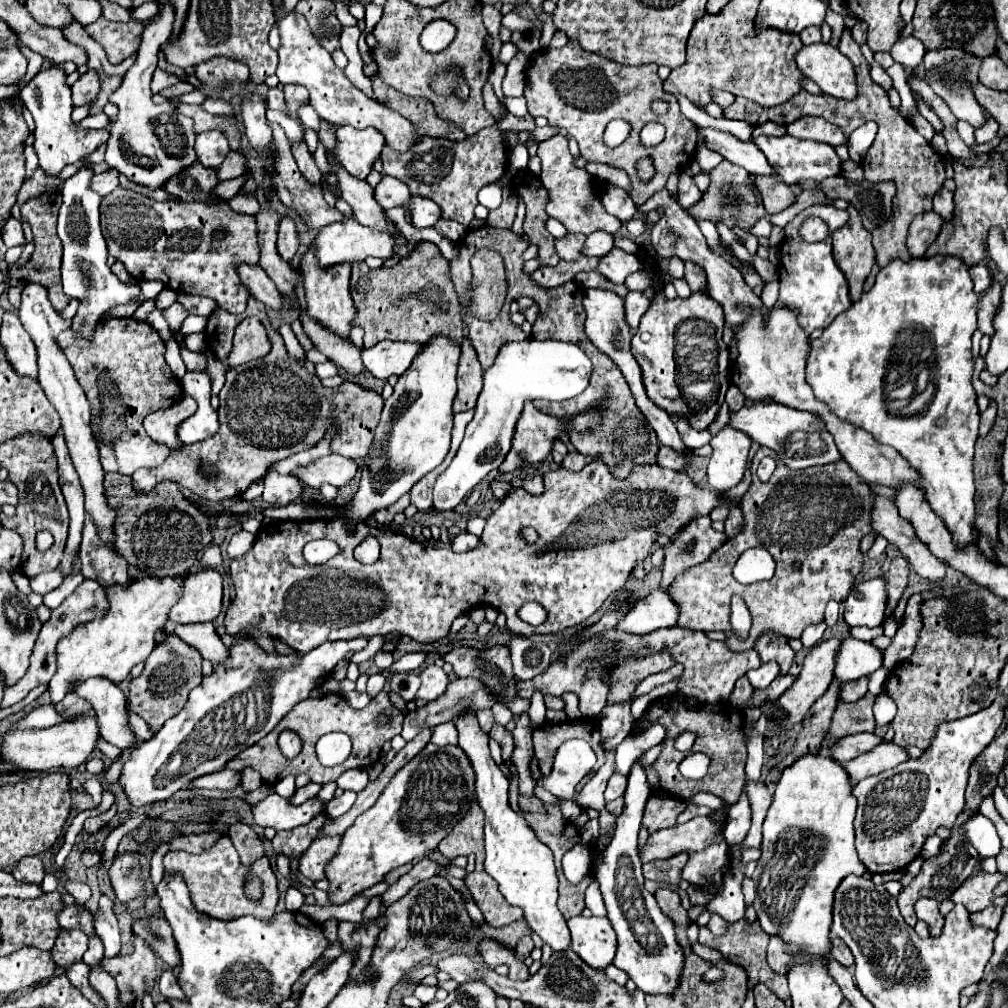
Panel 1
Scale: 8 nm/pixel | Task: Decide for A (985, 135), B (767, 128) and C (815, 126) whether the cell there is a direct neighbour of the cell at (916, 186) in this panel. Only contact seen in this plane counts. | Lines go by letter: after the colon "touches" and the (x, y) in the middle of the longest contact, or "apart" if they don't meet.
A: apart
B: touches (770, 121)
C: touches (821, 117)

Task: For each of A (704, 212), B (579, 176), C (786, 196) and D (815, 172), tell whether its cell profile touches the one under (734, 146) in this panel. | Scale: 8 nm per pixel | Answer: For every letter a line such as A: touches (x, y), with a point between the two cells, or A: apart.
A: touches (738, 165)
B: apart
C: touches (764, 176)
D: touches (765, 156)

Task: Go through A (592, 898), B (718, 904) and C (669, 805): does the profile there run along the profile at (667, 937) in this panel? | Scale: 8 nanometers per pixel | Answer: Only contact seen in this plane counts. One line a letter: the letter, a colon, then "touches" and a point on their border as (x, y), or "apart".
A: touches (601, 894)
B: apart
C: touches (644, 807)

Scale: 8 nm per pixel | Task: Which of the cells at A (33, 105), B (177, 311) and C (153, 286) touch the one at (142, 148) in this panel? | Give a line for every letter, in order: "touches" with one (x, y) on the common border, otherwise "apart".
A: touches (109, 135)
B: apart
C: apart

